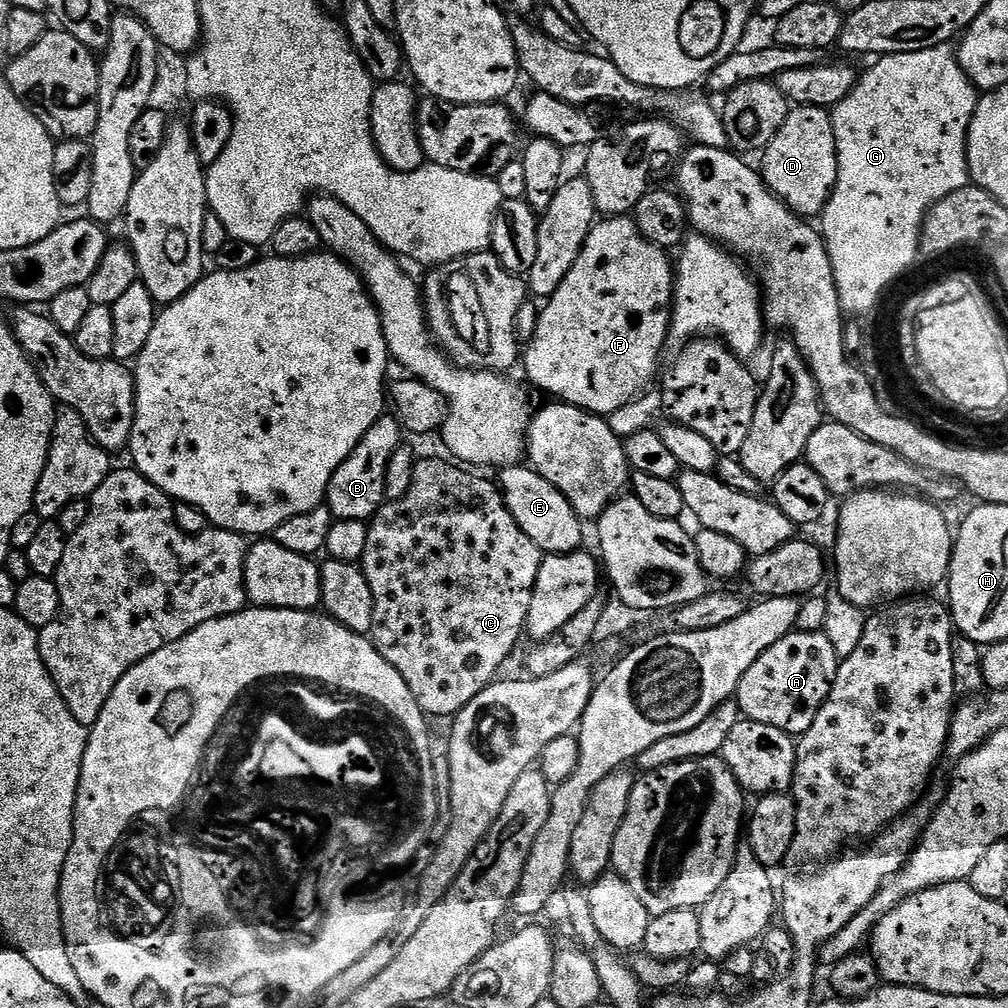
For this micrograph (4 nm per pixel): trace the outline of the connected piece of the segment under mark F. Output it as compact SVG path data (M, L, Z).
M628 216L604 218L593 224L590 234L582 246L582 254L578 254L578 262L574 262L570 274L566 274L566 278L562 278L562 286L558 286L558 290L554 290L554 294L547 297L545 304L548 305L544 304L539 309L537 329L532 340L526 344L522 352L522 368L524 364L524 372L528 375L529 382L534 387L549 392L552 395L549 397L555 398L557 401L573 404L575 408L595 412L597 416L605 418L611 416L614 410L637 399L647 389L644 387L655 378L656 363L660 360L660 351L663 350L664 344L669 343L668 329L672 323L672 298L674 295L674 264L671 259L668 261L668 256L669 253L665 249L646 242L646 238L642 238L642 234L636 228L635 219Z

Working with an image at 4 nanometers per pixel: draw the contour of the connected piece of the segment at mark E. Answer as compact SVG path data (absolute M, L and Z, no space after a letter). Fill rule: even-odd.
M519 464L503 469L498 479L505 494L505 504L518 526L540 548L541 553L574 552L581 547L584 532L582 521L570 506L569 500L531 467Z

